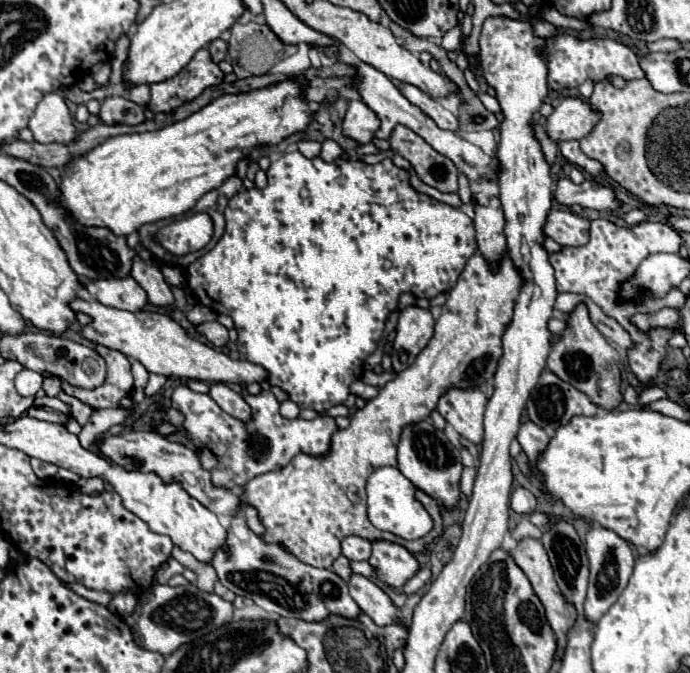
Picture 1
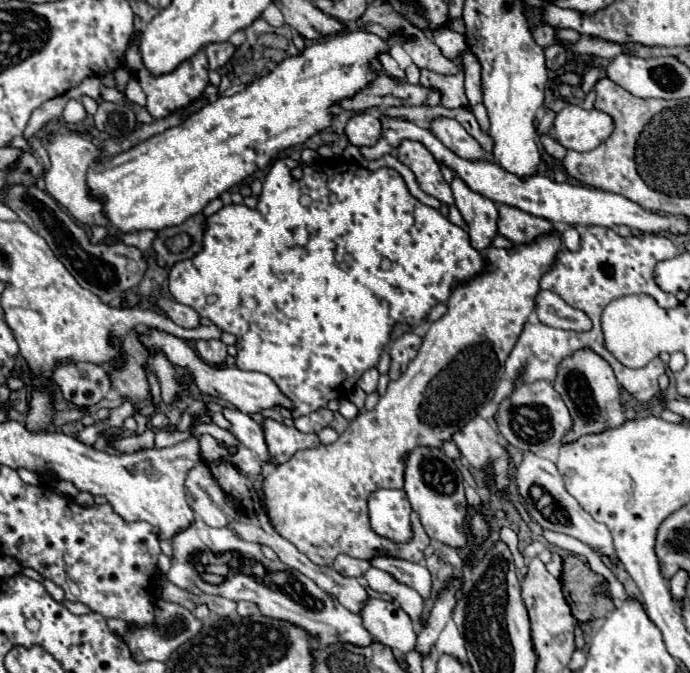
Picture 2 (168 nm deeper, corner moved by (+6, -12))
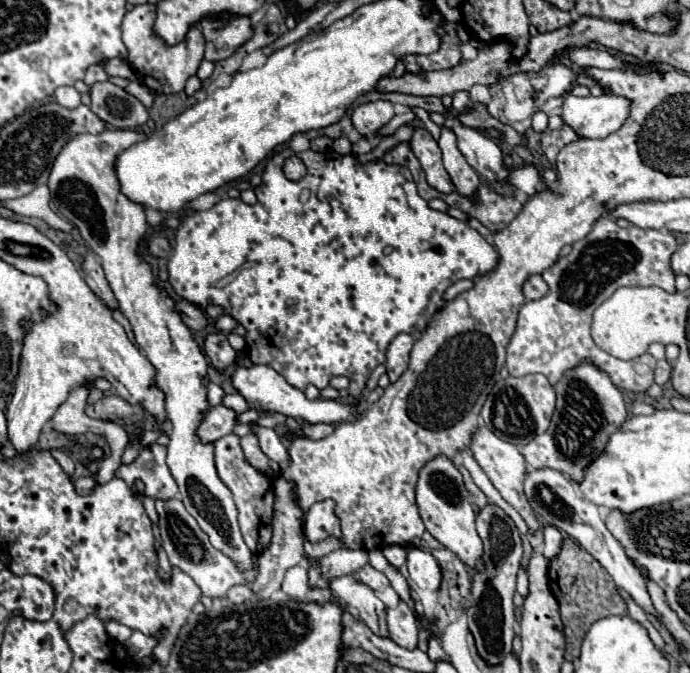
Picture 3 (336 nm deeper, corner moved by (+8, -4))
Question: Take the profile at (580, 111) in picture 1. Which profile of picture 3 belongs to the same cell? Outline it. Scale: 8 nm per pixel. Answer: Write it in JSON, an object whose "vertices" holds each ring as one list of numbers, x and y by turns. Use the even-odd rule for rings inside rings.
{"vertices":[[565,96,561,118,581,138,605,138,621,128,629,116,629,100,623,96]]}

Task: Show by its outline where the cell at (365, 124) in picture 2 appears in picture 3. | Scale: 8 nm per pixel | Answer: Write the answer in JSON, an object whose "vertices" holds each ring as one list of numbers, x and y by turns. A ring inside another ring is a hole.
{"vertices":[[379,100,379,102,369,102,363,104,359,108,353,110,353,128,361,134,361,136,371,136,375,134,379,128,383,128,391,118,393,118,393,104]]}

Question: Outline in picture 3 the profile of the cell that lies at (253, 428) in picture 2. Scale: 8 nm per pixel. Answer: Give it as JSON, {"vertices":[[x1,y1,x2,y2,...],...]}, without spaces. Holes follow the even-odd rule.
{"vertices":[[251,422,251,432,259,438,261,450,279,466,285,466,289,462,289,454,285,448,285,442,279,438,279,434,273,428,263,428,257,422]]}

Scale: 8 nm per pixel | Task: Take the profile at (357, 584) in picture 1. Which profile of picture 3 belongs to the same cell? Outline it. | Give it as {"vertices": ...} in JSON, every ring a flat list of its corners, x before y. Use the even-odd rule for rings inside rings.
{"vertices":[[401,602,397,608,387,608,387,628,389,638,403,648,417,648,417,618,407,602]]}

